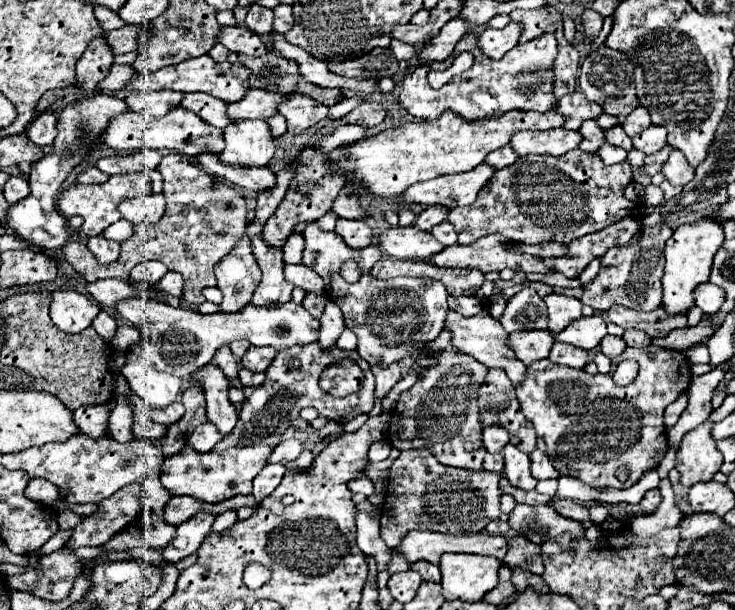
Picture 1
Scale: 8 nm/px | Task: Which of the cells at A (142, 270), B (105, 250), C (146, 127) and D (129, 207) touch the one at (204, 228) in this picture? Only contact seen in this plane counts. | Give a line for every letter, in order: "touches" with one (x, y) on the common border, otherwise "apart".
A: touches (146, 261)
B: touches (97, 258)
C: touches (178, 154)
D: touches (159, 218)

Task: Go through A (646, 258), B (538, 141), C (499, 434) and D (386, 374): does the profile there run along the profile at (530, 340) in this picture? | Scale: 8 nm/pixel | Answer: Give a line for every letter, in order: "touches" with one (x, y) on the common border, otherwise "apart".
A: apart
B: apart
C: apart
D: apart

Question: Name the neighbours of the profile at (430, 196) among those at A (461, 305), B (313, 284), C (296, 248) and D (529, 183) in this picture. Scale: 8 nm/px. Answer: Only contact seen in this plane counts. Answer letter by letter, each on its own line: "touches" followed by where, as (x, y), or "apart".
A: apart
B: apart
C: apart
D: touches (476, 195)

